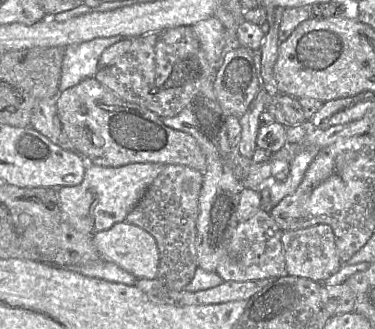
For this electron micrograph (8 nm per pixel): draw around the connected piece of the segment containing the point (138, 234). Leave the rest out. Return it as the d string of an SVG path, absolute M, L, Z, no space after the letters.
M121 222L93 235L93 243L102 260L137 278L156 278L159 252L154 238L145 230Z

